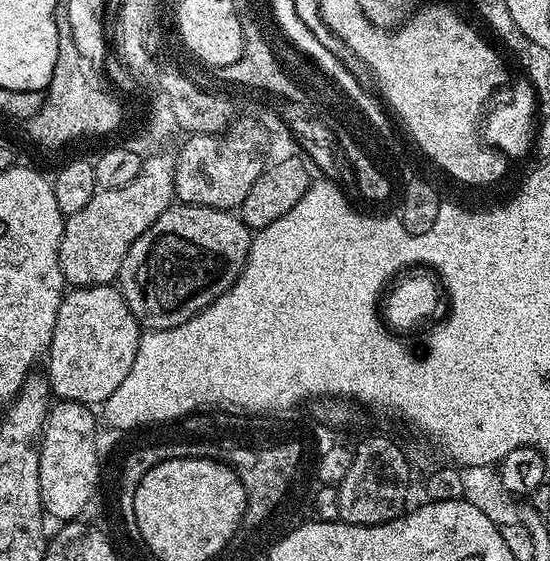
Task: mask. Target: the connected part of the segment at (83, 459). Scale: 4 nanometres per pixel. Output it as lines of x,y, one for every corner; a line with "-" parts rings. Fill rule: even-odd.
70,400
54,403
45,419
39,454
39,490
42,509
57,522
80,517
88,506
86,497
97,480
97,456
93,456
96,423
89,405

